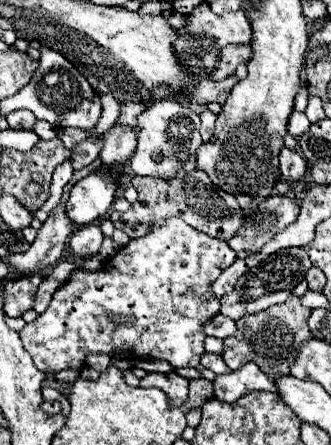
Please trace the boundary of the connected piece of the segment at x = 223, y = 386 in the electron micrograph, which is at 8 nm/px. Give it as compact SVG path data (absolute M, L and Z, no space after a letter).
M246 363L240 369L226 375L218 375L214 379L214 395L226 403L234 403L242 395L252 391L278 393L276 385L256 367L256 363Z

